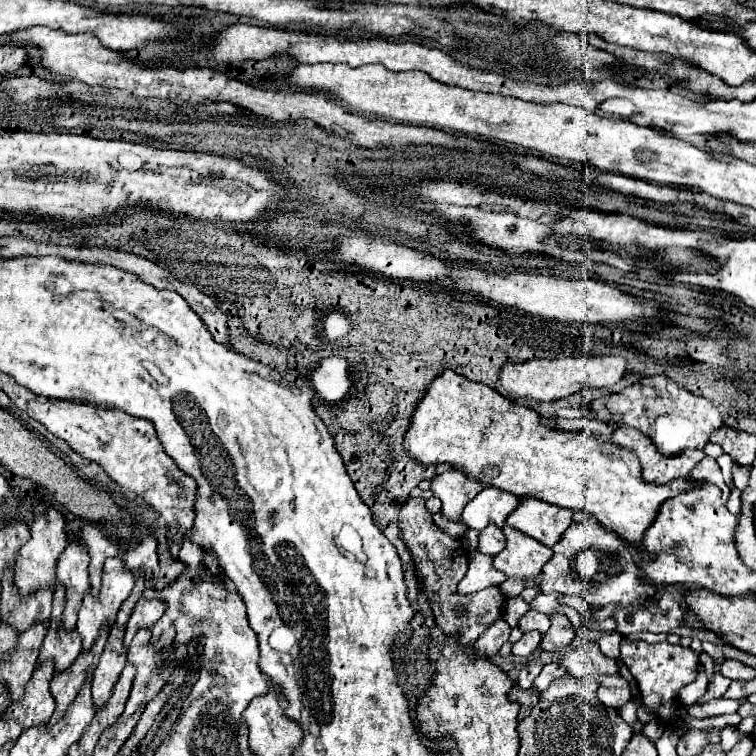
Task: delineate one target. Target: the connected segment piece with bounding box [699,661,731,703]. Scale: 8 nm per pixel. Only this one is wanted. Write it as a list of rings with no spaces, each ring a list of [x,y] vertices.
[[[715,661],[715,667],[713,667],[713,679],[709,681],[709,687],[707,687],[707,693],[699,699],[699,703],[705,703],[705,701],[709,701],[709,699],[719,699],[719,697],[723,697],[723,693],[727,691],[727,687],[729,687],[729,679],[725,679],[723,675],[721,675],[721,671],[717,671],[717,667],[721,665],[721,661]]]

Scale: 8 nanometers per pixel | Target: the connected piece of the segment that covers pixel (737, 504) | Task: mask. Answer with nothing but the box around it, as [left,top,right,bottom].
[727,487,741,515]

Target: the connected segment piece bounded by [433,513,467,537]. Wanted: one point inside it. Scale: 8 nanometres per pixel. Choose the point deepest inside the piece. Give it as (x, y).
(456, 529)

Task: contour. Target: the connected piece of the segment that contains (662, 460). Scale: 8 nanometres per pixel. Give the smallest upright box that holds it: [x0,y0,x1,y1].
[611,425,705,485]

